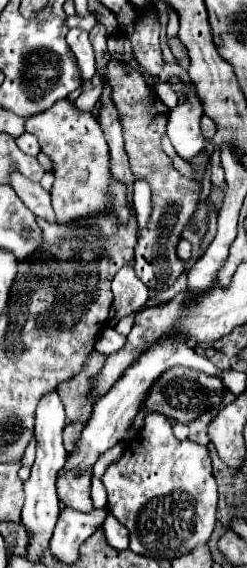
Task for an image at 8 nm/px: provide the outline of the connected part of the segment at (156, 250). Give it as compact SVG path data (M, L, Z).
M111 59L106 77L114 89L114 103L118 105L120 123L124 129L124 143L126 143L124 149L130 159L130 169L134 177L146 179L150 183L152 207L154 207L150 221L136 245L136 273L138 277L142 277L142 281L146 281L148 287L156 291L164 291L172 287L172 283L184 273L184 265L176 255L176 243L180 239L184 225L188 223L190 215L196 209L200 197L200 181L186 179L172 167L170 157L164 153L160 145L160 137L166 131L168 107L154 97L140 71L125 73L123 68L125 68L124 62Z

